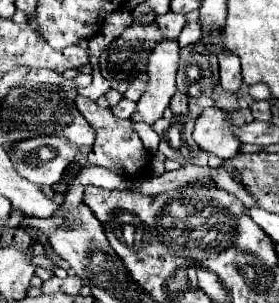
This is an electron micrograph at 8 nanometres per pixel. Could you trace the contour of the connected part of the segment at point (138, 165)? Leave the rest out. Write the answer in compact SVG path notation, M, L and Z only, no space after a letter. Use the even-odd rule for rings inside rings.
M76 97L76 107L78 111L84 115L84 119L92 125L92 129L96 131L96 141L92 145L92 151L88 153L86 165L98 165L98 167L106 167L112 173L132 179L136 177L136 173L144 173L148 175L150 171L150 151L142 145L138 133L132 129L130 119L116 119L108 109L100 109L94 101L86 99L86 97Z

